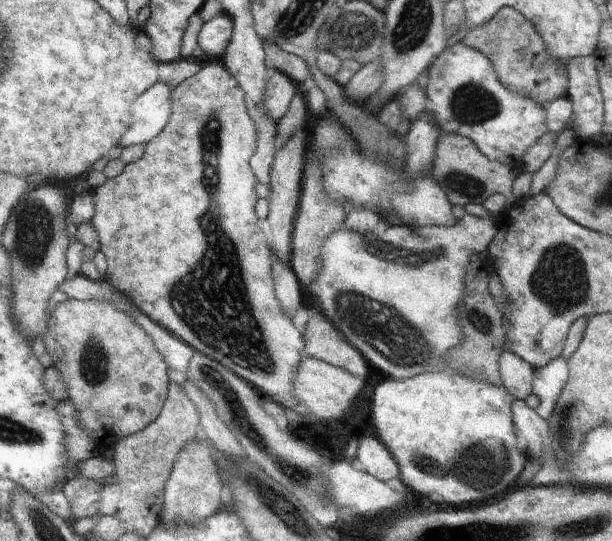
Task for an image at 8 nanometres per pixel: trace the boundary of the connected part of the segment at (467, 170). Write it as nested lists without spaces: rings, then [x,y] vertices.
[[[440,131],[440,138],[436,142],[436,154],[433,157],[433,167],[430,169],[432,178],[448,196],[450,204],[454,207],[463,208],[466,204],[484,204],[484,202],[496,192],[499,192],[506,199],[507,207],[518,199],[512,192],[512,184],[524,169],[513,166],[506,166],[500,162],[494,162],[486,158],[476,144],[469,138],[446,134]]]

